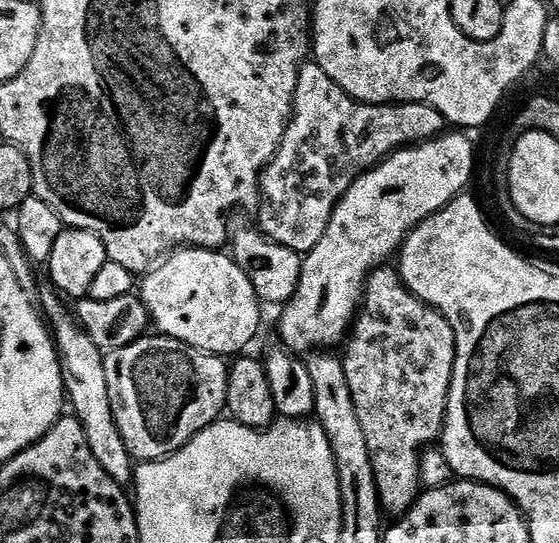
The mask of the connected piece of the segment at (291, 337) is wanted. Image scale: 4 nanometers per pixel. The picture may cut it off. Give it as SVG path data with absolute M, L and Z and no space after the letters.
M446 130L441 136L425 140L422 144L400 148L354 181L342 201L335 206L328 230L324 230L324 238L316 242L312 251L305 253L296 294L281 309L282 321L278 324L278 332L290 352L306 354L311 350L330 350L334 348L333 344L341 345L347 339L362 302L366 277L375 268L385 265L389 261L386 259L390 255L391 259L401 249L402 241L416 225L467 191L466 183L474 172L474 144L466 136L469 135L462 130Z

